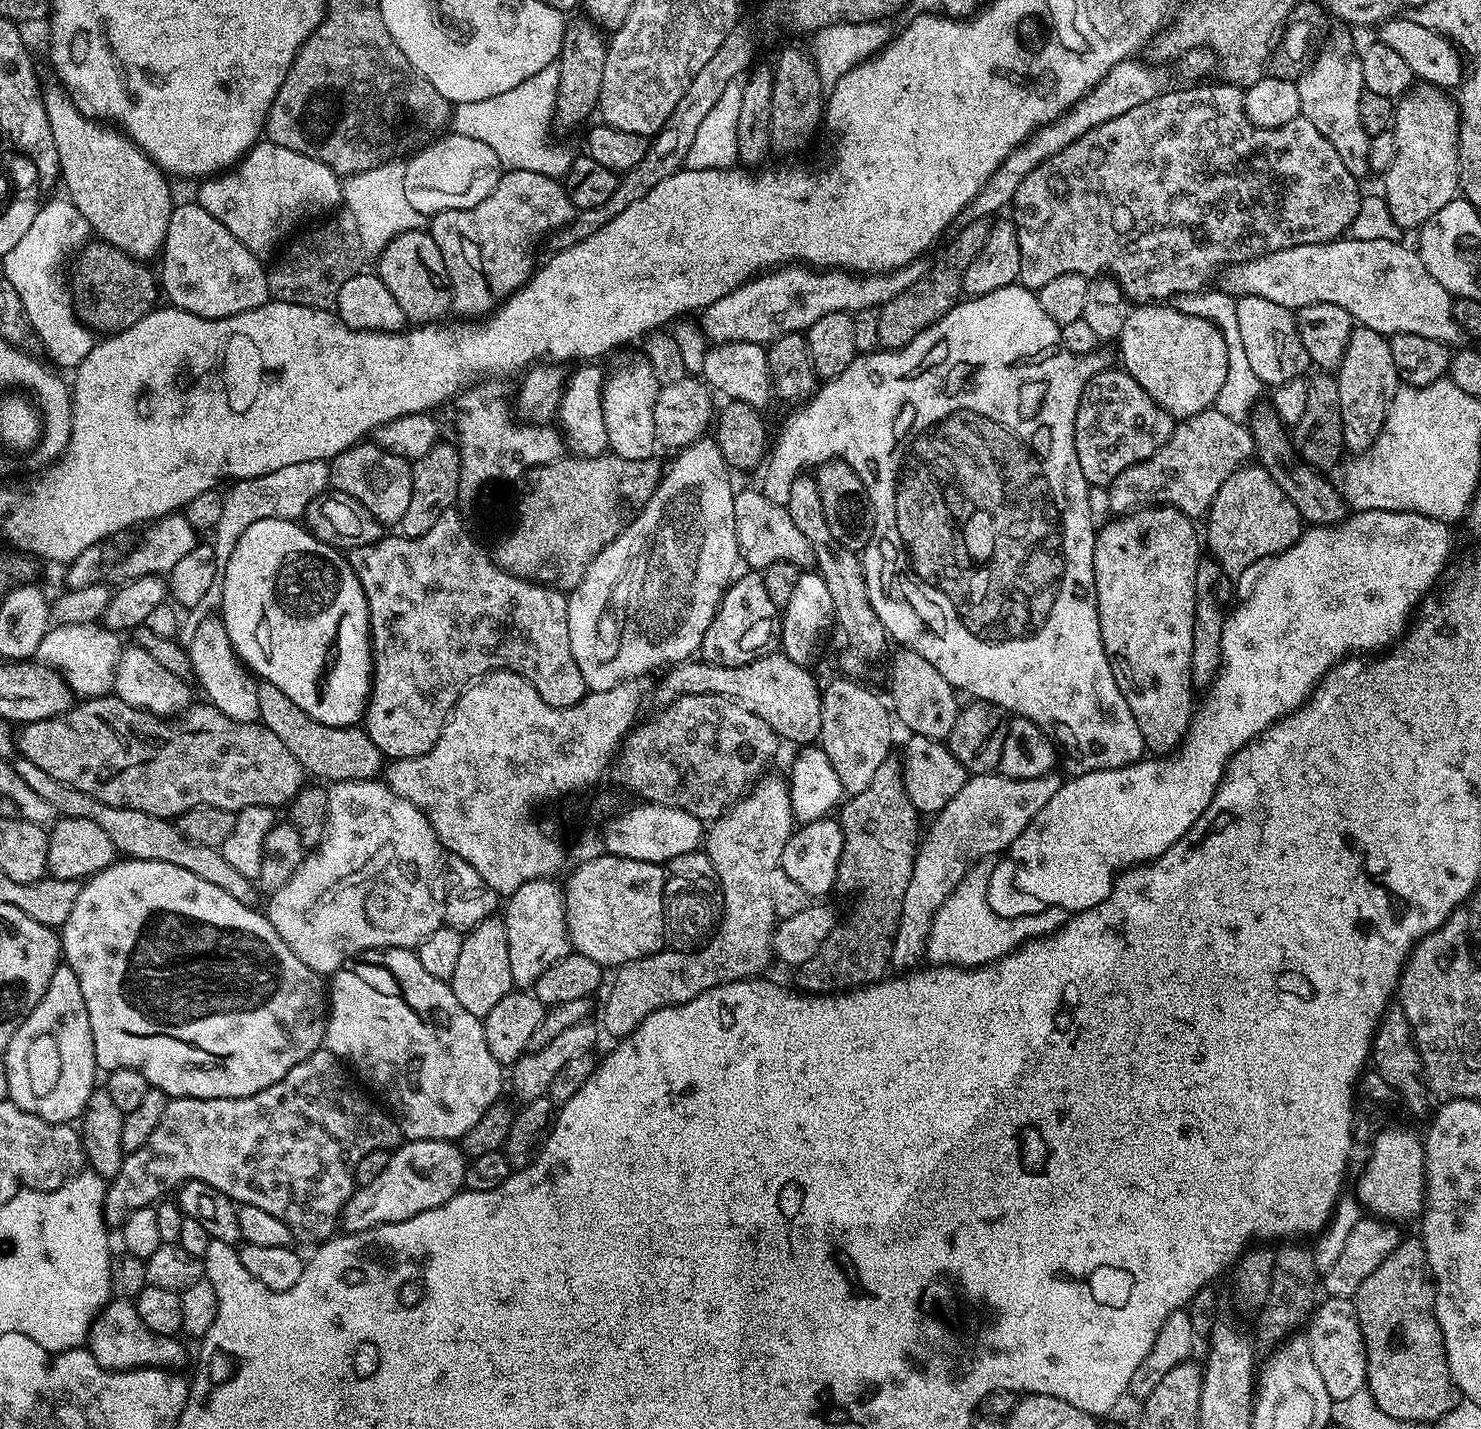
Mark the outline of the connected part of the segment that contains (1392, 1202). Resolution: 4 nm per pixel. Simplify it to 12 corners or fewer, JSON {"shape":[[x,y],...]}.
{"shape":[[1389,1127],[1371,1141],[1356,1196],[1373,1217],[1424,1211],[1424,1141]]}

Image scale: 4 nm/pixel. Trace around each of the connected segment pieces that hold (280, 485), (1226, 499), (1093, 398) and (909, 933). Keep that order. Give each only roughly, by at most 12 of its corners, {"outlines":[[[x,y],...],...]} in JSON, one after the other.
{"outlines":[[[323,460],[238,480],[210,536],[226,565],[242,530],[299,521],[329,487]],[[1256,462],[1208,507],[1207,551],[1233,578],[1294,546],[1298,506]],[[1129,372],[1088,379],[1078,466],[1092,486],[1153,456],[1172,415]],[[972,776],[917,847],[889,960],[923,961],[938,907],[1058,794]]]}

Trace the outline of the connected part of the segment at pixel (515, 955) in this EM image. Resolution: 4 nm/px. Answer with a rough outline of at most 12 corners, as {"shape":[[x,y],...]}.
{"shape":[[525,882],[503,901],[510,974],[531,989],[570,951],[564,890]]}

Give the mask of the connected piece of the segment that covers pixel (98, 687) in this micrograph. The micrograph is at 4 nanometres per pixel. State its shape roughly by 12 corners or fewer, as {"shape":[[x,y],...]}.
{"shape":[[97,623],[56,624],[35,657],[75,695],[105,696],[122,651]]}

